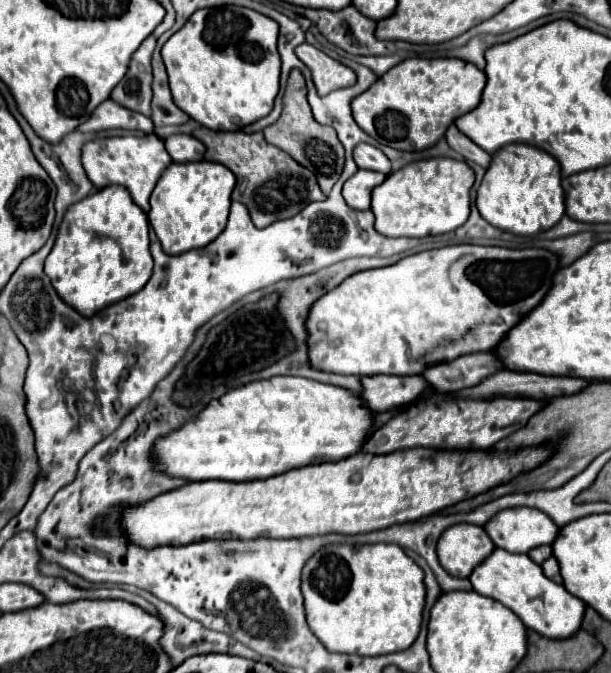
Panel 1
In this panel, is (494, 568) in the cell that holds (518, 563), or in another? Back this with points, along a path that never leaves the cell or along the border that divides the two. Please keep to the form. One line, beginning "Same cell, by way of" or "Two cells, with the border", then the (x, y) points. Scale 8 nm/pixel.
Same cell, by way of (506, 572)

